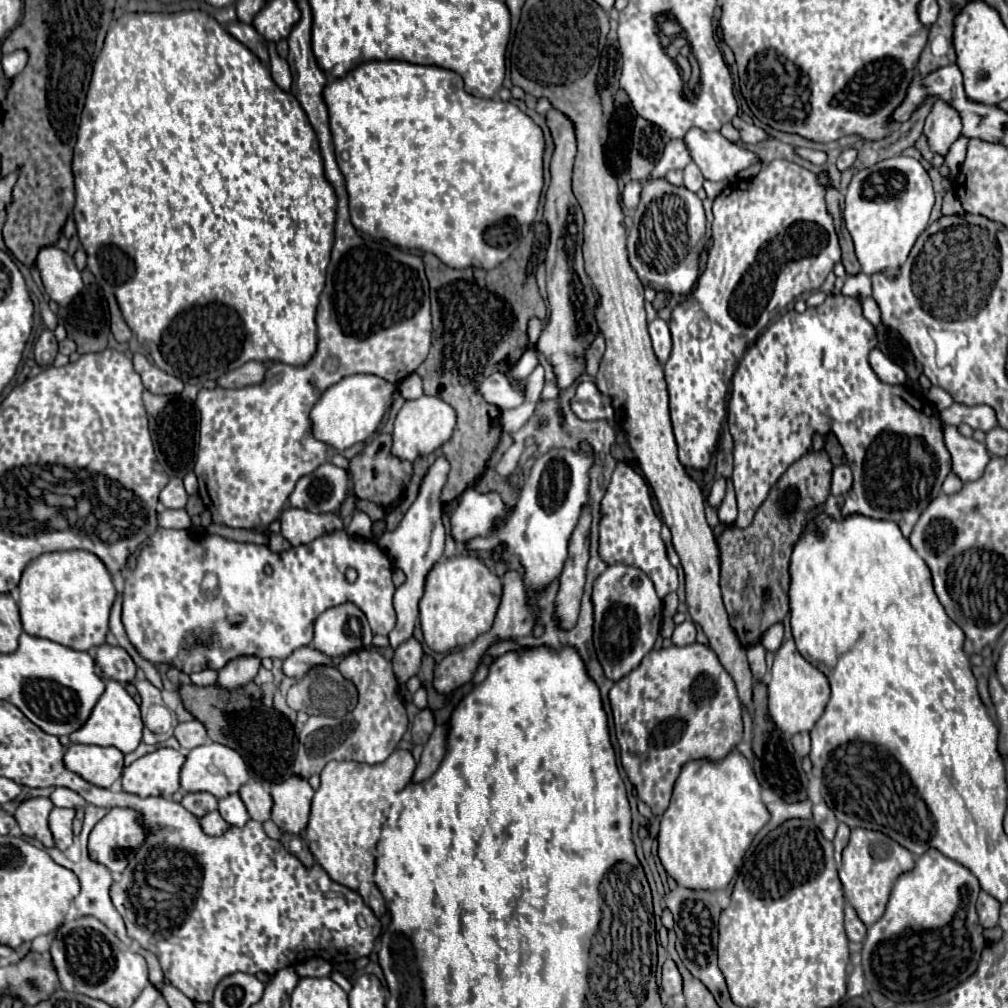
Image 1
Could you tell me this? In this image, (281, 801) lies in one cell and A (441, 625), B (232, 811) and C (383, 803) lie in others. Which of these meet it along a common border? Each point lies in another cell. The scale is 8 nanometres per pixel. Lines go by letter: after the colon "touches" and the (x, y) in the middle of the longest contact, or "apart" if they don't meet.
A: apart
B: apart
C: touches (310, 811)

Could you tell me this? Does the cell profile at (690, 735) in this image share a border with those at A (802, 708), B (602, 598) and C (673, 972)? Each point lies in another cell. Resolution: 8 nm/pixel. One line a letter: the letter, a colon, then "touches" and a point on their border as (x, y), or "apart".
A: apart
B: touches (636, 666)
C: apart

